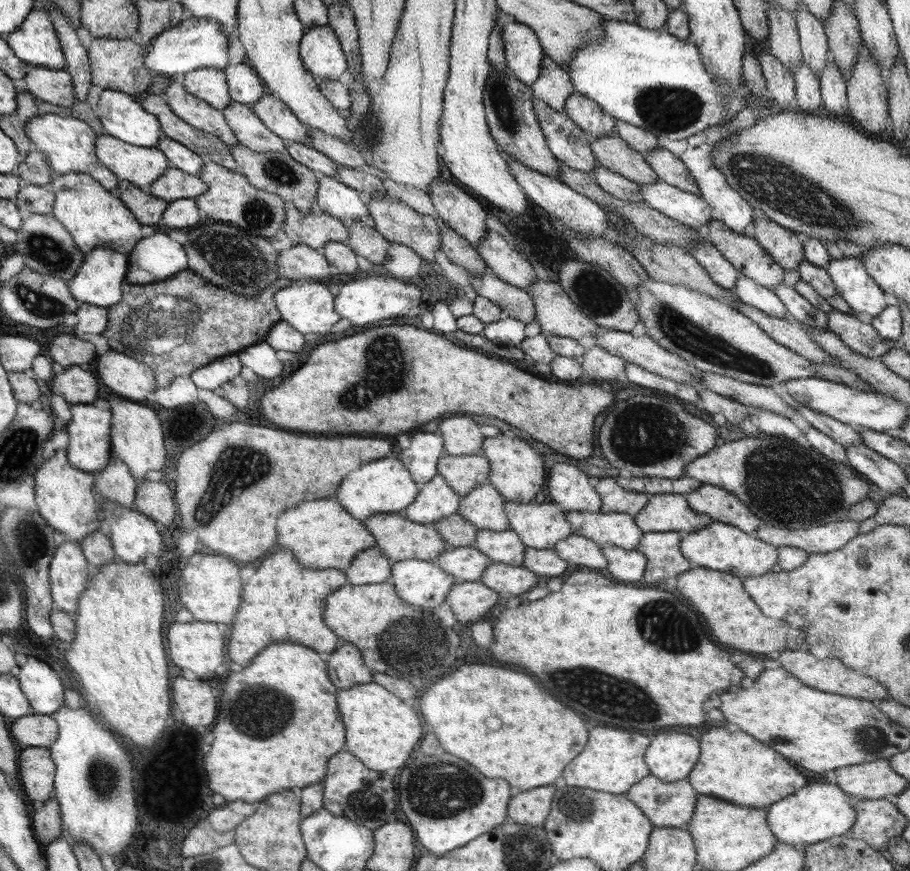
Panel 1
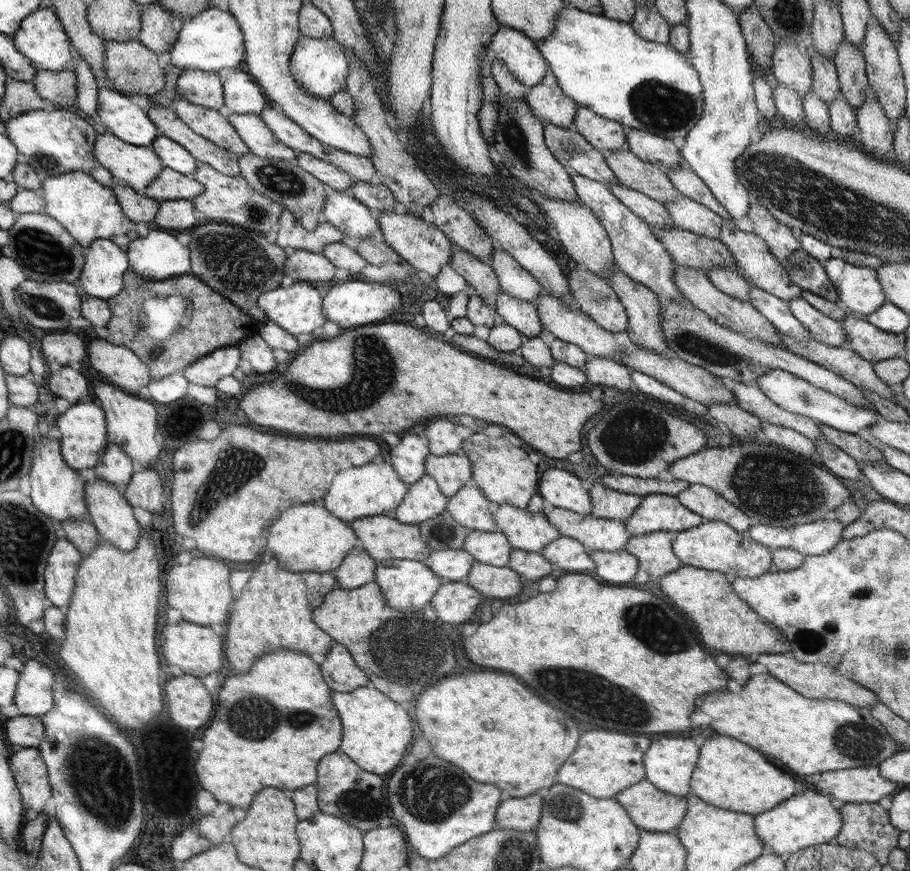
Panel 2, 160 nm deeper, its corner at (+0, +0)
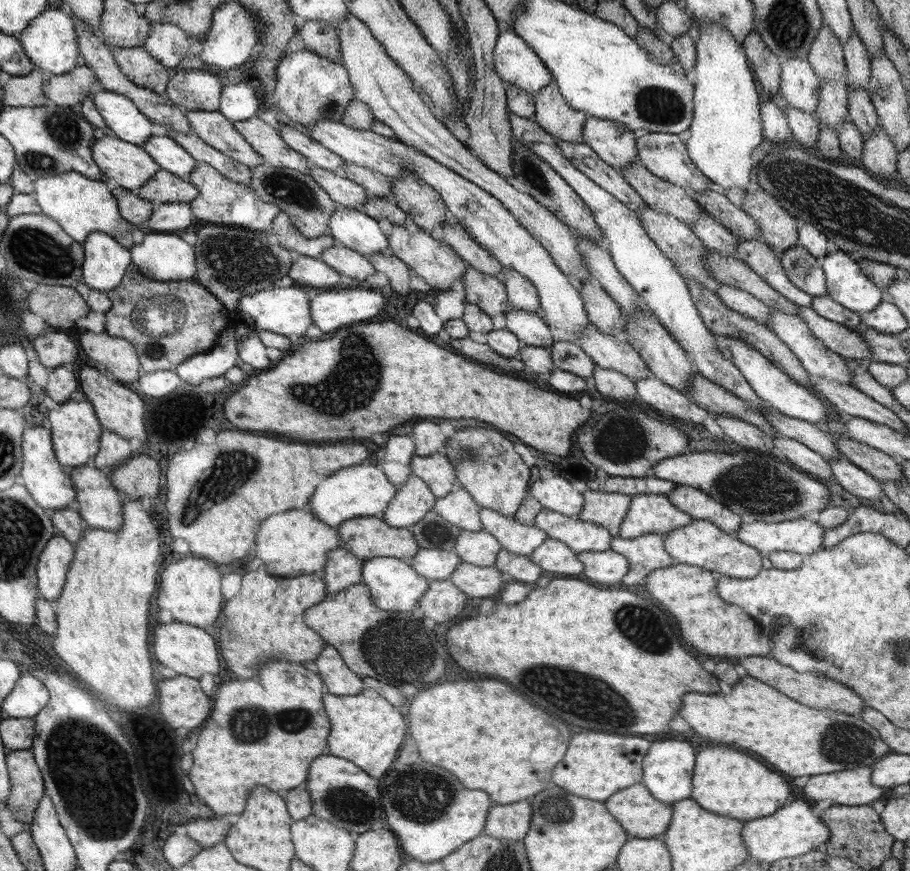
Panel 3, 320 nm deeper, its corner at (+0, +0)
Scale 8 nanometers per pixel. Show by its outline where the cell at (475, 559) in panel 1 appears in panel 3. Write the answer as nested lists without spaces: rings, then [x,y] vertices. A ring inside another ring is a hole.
[[[421,548],[407,561],[418,574],[430,581],[448,581],[457,564],[462,563],[454,549],[448,551],[437,548]]]

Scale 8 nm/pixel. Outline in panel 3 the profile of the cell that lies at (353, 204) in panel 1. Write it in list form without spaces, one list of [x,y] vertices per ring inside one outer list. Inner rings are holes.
[[[338,206],[330,220],[331,235],[342,244],[368,257],[389,251],[389,238],[382,233],[378,221],[362,209]]]

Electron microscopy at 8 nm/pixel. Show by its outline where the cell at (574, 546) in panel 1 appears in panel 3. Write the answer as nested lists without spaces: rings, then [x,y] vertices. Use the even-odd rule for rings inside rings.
[[[549,538],[527,557],[544,572],[568,577],[575,577],[576,574],[584,572],[584,566],[577,553],[566,546],[566,543],[556,539]]]

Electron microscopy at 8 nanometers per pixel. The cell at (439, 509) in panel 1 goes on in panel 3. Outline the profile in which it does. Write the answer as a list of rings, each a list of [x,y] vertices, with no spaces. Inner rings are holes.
[[[412,474],[408,481],[398,486],[396,496],[389,502],[382,518],[394,528],[409,528],[432,511],[437,500],[429,486]]]

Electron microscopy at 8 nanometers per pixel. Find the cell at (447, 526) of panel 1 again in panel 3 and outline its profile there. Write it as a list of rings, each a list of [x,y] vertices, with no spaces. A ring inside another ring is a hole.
[[[430,511],[426,516],[418,521],[416,525],[409,526],[413,531],[414,538],[421,545],[421,548],[437,548],[440,550],[453,549],[460,528],[452,526],[436,512]]]

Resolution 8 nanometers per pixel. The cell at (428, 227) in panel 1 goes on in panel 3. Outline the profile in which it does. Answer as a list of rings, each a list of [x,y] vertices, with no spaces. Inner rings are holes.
[[[392,225],[392,235],[388,237],[389,253],[405,262],[412,270],[415,270],[416,274],[422,276],[432,286],[433,290],[448,291],[455,282],[463,280],[468,264],[456,254],[451,246],[448,246],[431,233],[424,232],[421,228],[418,233],[410,233],[403,225]]]

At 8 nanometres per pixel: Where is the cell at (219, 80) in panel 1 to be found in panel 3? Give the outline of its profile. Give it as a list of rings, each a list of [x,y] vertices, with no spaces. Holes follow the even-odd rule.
[[[178,69],[170,77],[166,97],[183,110],[214,112],[220,108],[224,86],[210,69]]]

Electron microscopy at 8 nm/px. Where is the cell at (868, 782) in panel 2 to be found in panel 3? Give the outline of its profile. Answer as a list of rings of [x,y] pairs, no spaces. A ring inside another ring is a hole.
[[[856,767],[840,772],[817,774],[807,781],[802,792],[810,802],[816,804],[821,800],[831,800],[835,805],[865,806],[882,798],[882,786],[874,786],[871,781],[871,767]]]

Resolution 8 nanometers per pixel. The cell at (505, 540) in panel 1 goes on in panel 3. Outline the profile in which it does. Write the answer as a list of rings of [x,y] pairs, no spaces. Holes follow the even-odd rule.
[[[461,530],[455,539],[453,549],[461,558],[461,562],[474,566],[492,566],[497,560],[497,554],[502,550],[498,539],[485,530],[480,532]]]

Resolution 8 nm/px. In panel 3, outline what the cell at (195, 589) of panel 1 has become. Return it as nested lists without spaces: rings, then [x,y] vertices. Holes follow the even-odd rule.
[[[182,558],[178,562],[168,562],[162,571],[162,590],[158,590],[158,606],[168,610],[176,622],[186,622],[201,628],[210,628],[222,610],[222,592],[220,592],[220,570],[214,562],[204,558]]]

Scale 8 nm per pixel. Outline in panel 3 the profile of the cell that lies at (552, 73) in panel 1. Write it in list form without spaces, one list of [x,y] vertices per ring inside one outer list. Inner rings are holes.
[[[554,81],[533,97],[536,123],[554,135],[557,140],[574,144],[583,142],[583,127],[587,114],[572,108],[564,100]]]

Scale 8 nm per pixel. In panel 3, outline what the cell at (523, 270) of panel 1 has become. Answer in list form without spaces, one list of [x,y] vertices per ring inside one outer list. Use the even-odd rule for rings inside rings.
[[[503,268],[503,274],[500,278],[504,283],[513,310],[523,310],[524,312],[538,310],[539,296],[537,295],[537,288],[528,278],[511,268]]]

